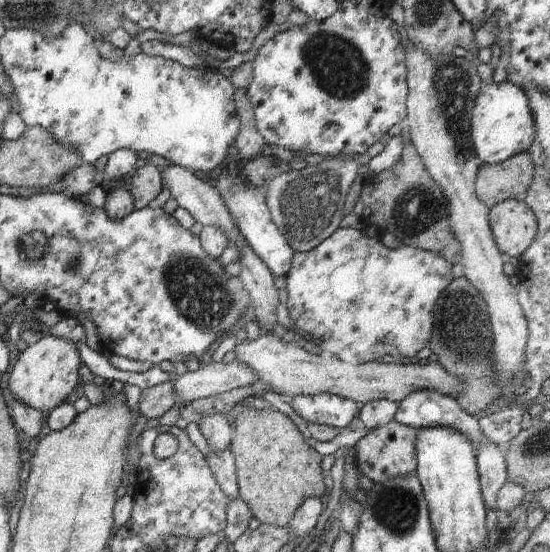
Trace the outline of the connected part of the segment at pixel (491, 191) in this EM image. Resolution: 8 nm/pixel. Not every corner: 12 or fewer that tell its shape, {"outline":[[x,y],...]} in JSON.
{"outline":[[521,152],[481,165],[476,192],[488,208],[524,201],[533,160]]}

